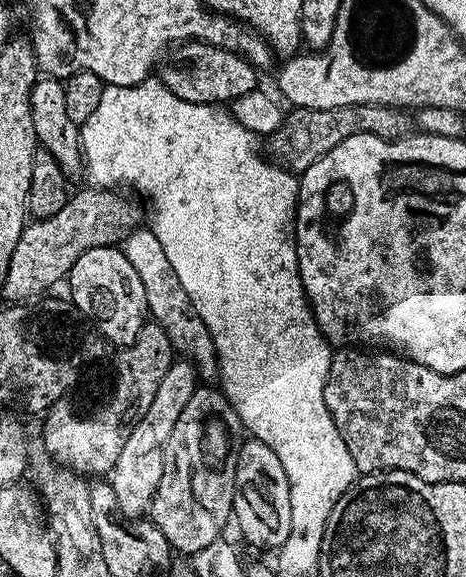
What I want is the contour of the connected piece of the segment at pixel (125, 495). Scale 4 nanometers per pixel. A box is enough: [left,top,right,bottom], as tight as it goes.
[111,359,199,518]

